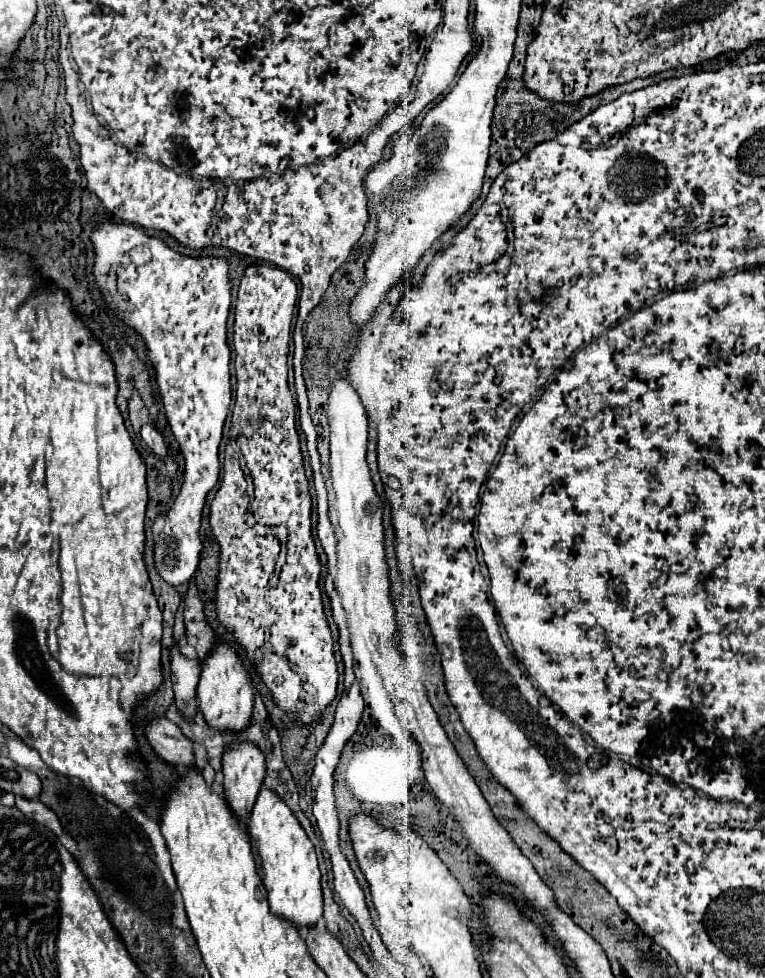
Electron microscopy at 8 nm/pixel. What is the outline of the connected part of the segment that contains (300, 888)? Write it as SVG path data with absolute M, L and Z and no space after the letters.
M263 788L251 812L247 830L259 862L259 872L267 890L271 912L283 920L289 920L297 928L315 926L323 918L323 896L319 884L321 874L315 848L293 812L289 812L289 808L285 808L277 796Z

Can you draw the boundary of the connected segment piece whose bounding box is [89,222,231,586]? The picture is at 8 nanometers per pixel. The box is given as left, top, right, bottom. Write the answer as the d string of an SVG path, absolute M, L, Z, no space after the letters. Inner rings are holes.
M99 222L93 226L93 230L89 232L89 240L93 244L93 252L95 252L95 264L93 268L97 268L99 272L95 274L95 280L97 284L105 284L103 290L107 292L107 298L111 302L117 302L117 318L121 322L125 322L131 330L135 330L143 342L145 342L145 352L147 352L147 358L149 362L153 364L155 368L155 376L157 376L157 386L159 386L159 392L161 392L161 400L163 400L163 406L165 406L165 416L167 416L167 422L171 426L171 432L175 434L177 442L179 442L179 448L181 448L181 454L185 458L185 480L181 484L181 490L179 490L179 496L175 498L173 506L169 508L167 516L165 516L165 528L163 532L157 536L155 540L155 546L153 546L153 558L155 558L155 568L157 572L161 574L161 578L171 584L171 586L181 586L185 584L197 570L197 564L199 564L199 552L201 552L201 540L199 540L199 526L201 526L201 512L203 512L203 506L205 506L205 498L209 494L209 490L217 484L219 480L219 442L221 442L221 436L223 436L223 424L225 424L225 418L227 418L227 412L229 412L229 404L231 404L231 374L229 374L229 358L231 358L231 350L229 350L229 344L227 344L227 316L229 316L229 306L231 306L231 280L229 280L229 260L223 258L223 256L185 256L185 254L179 254L177 250L169 248L161 238L157 236L149 236L145 234L141 228L133 226L133 224L117 224L117 222ZM137 246L147 246L151 250L151 260L143 266L137 266L131 258L129 258L129 252Z

